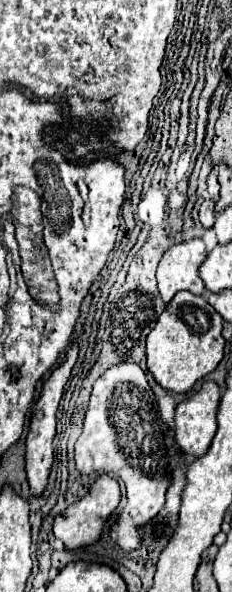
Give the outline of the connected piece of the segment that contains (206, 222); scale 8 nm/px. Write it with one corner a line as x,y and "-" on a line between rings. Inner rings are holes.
206,199
202,205
200,205
200,221
202,225
208,229
214,225
214,201
212,199

